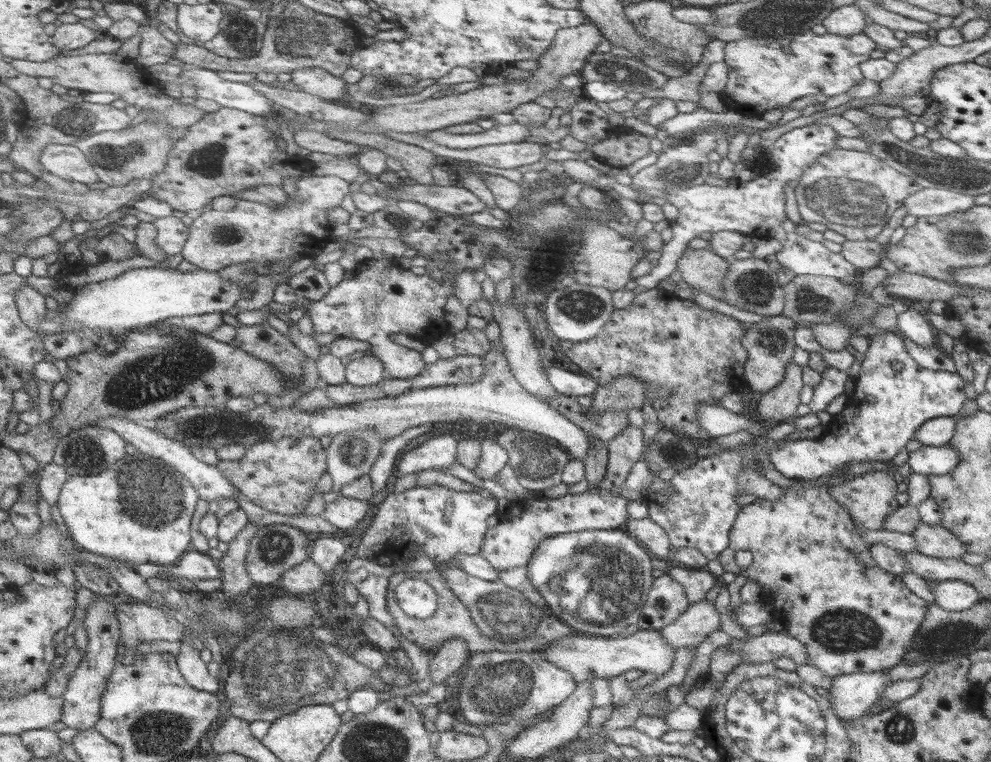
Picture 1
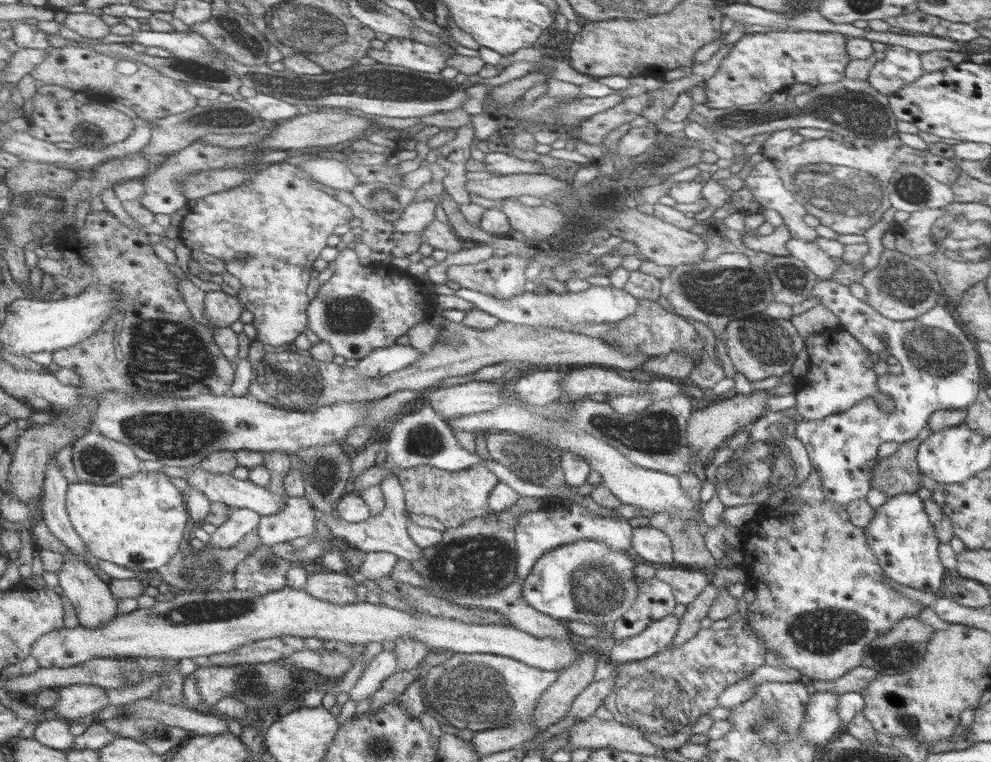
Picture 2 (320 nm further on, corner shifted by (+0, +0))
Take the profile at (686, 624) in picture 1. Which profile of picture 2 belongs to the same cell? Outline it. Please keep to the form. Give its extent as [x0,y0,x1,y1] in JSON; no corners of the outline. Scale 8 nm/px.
[605,614,680,664]

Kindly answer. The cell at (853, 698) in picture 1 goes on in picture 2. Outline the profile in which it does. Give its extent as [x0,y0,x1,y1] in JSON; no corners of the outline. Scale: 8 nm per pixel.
[800,692,843,746]

